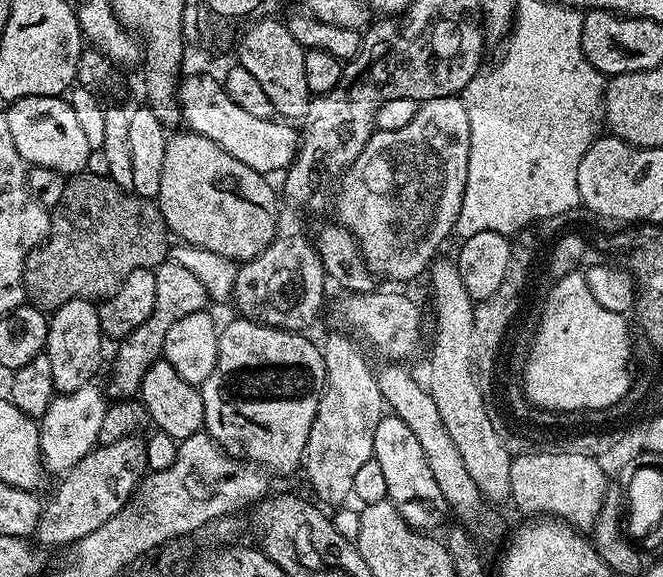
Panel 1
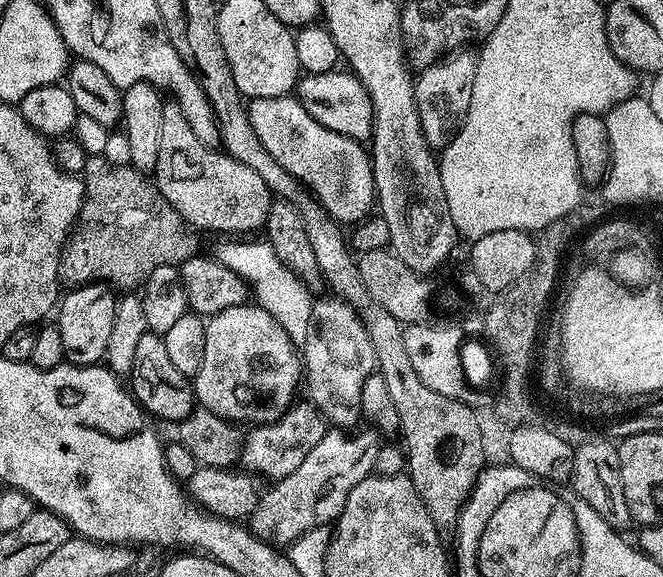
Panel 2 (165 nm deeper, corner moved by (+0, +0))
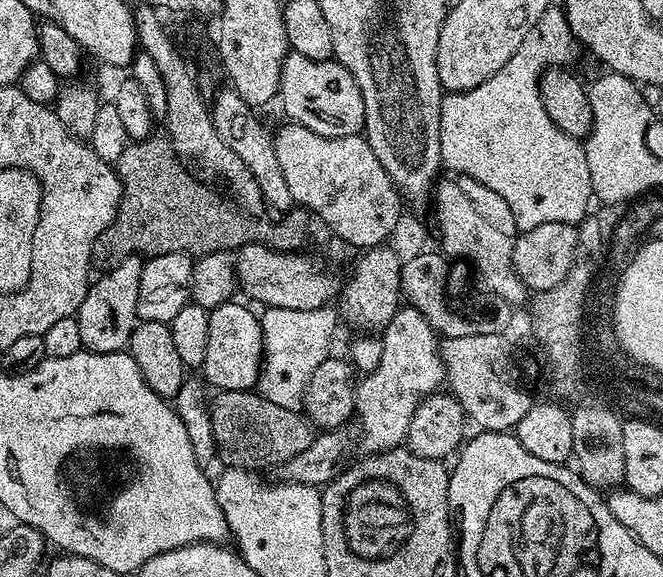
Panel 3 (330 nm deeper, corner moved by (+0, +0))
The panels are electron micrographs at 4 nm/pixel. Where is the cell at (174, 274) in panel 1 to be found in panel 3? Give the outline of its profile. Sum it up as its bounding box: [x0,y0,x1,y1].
[235,242,338,310]

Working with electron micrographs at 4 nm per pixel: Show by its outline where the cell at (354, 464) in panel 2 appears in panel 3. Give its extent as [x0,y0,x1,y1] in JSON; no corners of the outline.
[355,305,446,453]

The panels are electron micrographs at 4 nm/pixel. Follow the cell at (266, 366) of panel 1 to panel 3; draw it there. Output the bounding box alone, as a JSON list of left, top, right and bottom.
[202,302,264,392]

